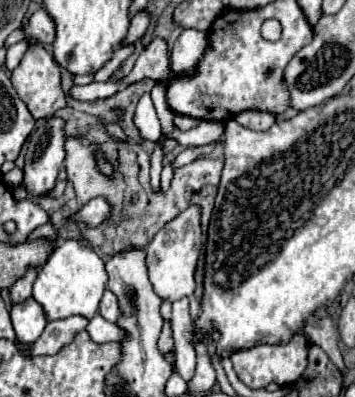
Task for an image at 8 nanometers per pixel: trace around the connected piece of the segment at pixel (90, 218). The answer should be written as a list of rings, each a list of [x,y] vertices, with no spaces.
[[[104,196],[92,198],[90,202],[86,202],[80,210],[72,212],[70,220],[76,224],[86,224],[88,228],[96,228],[102,222],[106,222],[112,214],[112,206],[108,204],[108,200]]]

